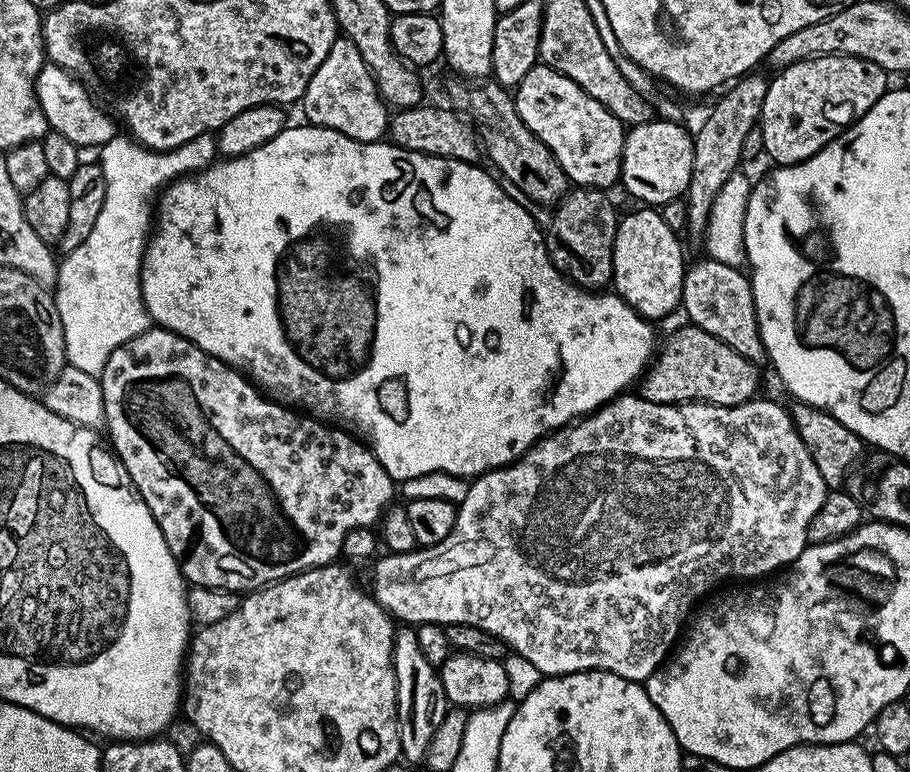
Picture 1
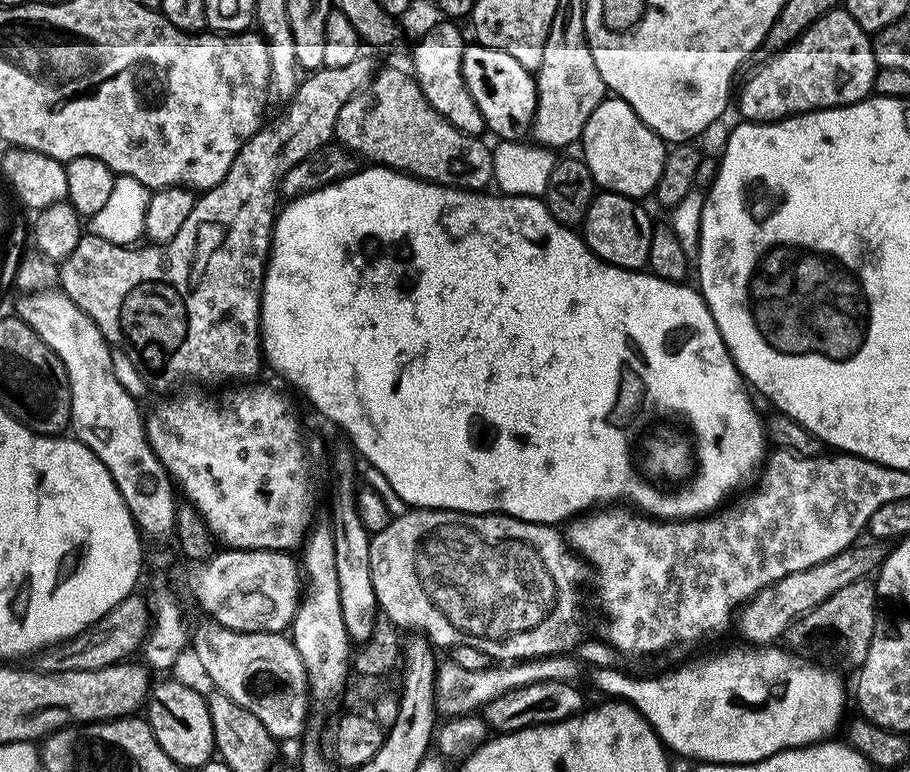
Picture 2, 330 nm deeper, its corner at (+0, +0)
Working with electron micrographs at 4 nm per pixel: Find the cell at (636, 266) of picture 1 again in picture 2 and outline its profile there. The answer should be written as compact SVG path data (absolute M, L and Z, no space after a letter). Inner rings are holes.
M601 191L593 196L592 205L582 225L582 235L588 249L600 260L619 268L640 270L647 265L654 220L648 217L639 199L617 192Z

